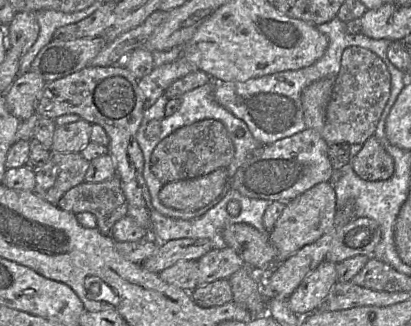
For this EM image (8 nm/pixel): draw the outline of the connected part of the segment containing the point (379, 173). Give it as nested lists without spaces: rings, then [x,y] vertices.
[[[369,137],[363,144],[362,149],[352,158],[352,167],[355,173],[366,181],[386,180],[393,175],[394,160],[375,138]]]

